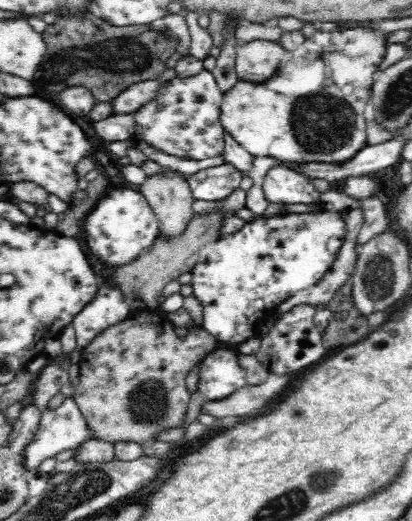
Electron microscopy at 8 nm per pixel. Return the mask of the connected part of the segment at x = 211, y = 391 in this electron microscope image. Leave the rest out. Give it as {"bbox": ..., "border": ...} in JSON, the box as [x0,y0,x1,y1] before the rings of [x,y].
{"bbox":[198,348,247,401],"border":[[[217,348],[198,364],[198,392],[207,401],[231,396],[235,390],[247,385],[244,368],[239,366],[235,351]]]}

